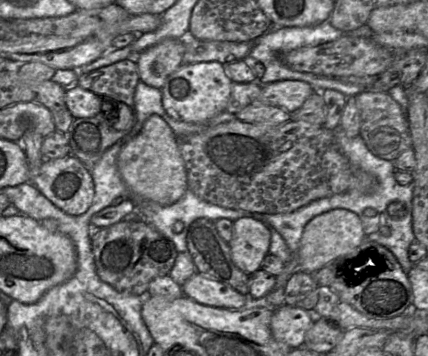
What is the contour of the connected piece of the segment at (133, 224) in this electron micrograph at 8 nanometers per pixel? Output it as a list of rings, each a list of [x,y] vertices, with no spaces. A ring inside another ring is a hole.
[[[122,220],[101,228],[91,243],[99,278],[119,292],[144,297],[154,278],[169,274],[178,255],[173,242],[145,221]]]

